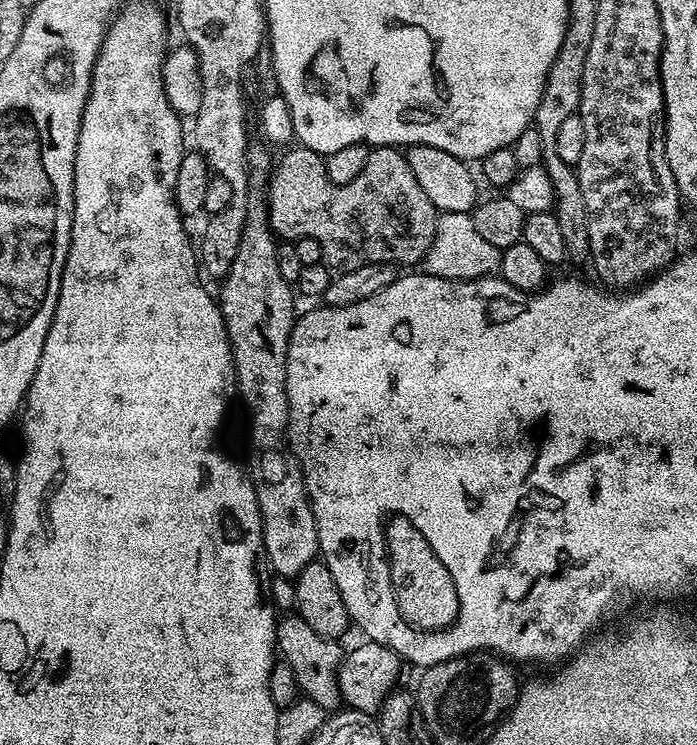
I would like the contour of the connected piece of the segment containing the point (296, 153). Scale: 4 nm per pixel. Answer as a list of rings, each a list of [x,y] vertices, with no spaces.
[[[292,146],[284,157],[275,161],[266,185],[268,225],[284,242],[295,242],[305,236],[317,239],[322,248],[322,262],[333,270],[349,272],[371,264],[419,265],[430,250],[436,233],[437,208],[418,186],[414,173],[407,164],[405,153],[396,146],[376,146],[369,151],[366,170],[354,182],[333,187],[328,200],[324,200],[326,177],[325,157],[303,146]]]

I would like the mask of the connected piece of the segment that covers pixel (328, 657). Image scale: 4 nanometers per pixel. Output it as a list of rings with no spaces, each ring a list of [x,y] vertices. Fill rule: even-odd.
[[[284,614],[279,617],[276,626],[276,646],[283,663],[294,670],[294,678],[305,697],[316,702],[328,714],[332,714],[336,707],[341,707],[338,675],[342,668],[340,640],[331,640],[318,634],[318,630],[310,630],[310,626],[306,626],[306,622],[298,614]]]

